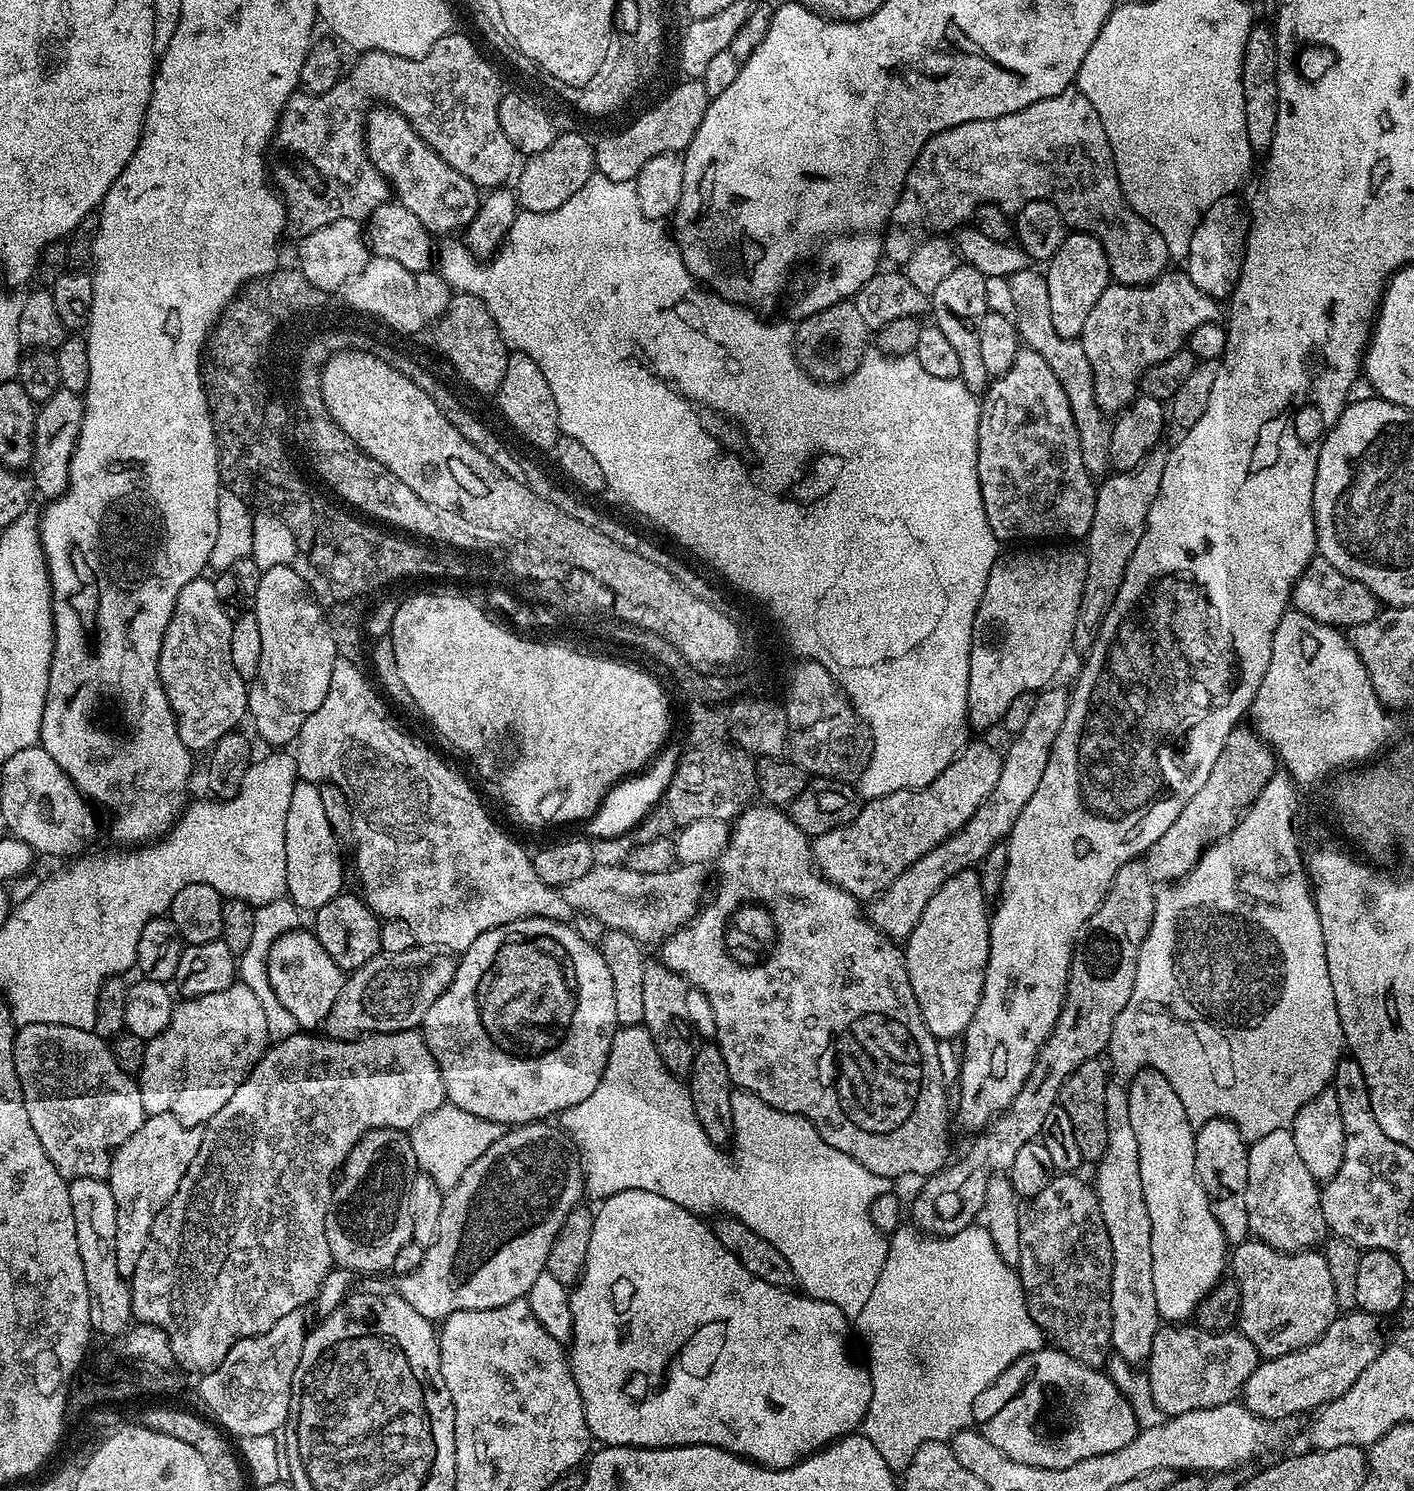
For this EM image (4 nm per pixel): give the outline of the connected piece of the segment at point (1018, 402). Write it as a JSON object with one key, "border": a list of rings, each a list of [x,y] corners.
{"border":[[[1021,347],[1014,358],[1014,366],[1006,370],[1006,374],[995,377],[982,393],[980,406],[980,425],[978,426],[978,478],[982,490],[983,506],[986,510],[986,522],[990,522],[990,530],[997,540],[1024,540],[1020,542],[1080,542],[1087,537],[1090,526],[1094,522],[1094,506],[1096,505],[1097,481],[1086,470],[1086,462],[1082,462],[1082,450],[1078,446],[1078,426],[1074,426],[1074,414],[1070,414],[1070,402],[1066,402],[1066,390],[1054,378],[1054,370],[1046,366],[1045,360],[1034,354],[1034,350]]]}

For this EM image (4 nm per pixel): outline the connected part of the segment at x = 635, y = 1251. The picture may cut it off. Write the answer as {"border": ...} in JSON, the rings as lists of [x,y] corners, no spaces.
{"border":[[[622,1190],[618,1194],[606,1197],[599,1201],[594,1212],[594,1231],[590,1234],[590,1250],[586,1252],[586,1262],[584,1263],[584,1273],[576,1281],[570,1292],[570,1314],[572,1315],[572,1339],[570,1341],[570,1363],[572,1365],[572,1377],[578,1386],[578,1394],[582,1394],[582,1410],[586,1414],[586,1426],[590,1430],[593,1441],[597,1445],[610,1448],[627,1446],[629,1448],[684,1448],[687,1444],[709,1444],[715,1448],[721,1448],[727,1452],[733,1452],[736,1456],[742,1456],[746,1460],[753,1460],[756,1464],[761,1464],[764,1468],[789,1468],[794,1466],[805,1456],[827,1448],[835,1440],[840,1440],[843,1436],[851,1436],[863,1425],[864,1415],[868,1409],[868,1403],[872,1397],[872,1379],[868,1377],[867,1367],[860,1364],[852,1357],[852,1352],[848,1349],[848,1328],[850,1332],[850,1320],[844,1316],[842,1310],[832,1305],[828,1301],[815,1300],[807,1294],[801,1294],[796,1290],[785,1290],[778,1286],[770,1286],[770,1282],[762,1282],[718,1238],[712,1233],[711,1227],[703,1224],[701,1217],[695,1212],[688,1212],[682,1206],[670,1202],[670,1198],[662,1198],[662,1194],[650,1194],[646,1190]]]}

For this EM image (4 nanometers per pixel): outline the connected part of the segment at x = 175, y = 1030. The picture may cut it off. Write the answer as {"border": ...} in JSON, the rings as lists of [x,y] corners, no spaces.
{"border":[[[244,983],[226,986],[226,990],[218,990],[218,994],[181,999],[172,1009],[170,1026],[144,1045],[138,1083],[145,1113],[148,1116],[170,1114],[178,1118],[178,1122],[193,1126],[207,1124],[214,1114],[218,1114],[218,1110],[222,1110],[222,1106],[226,1106],[226,1102],[230,1102],[230,1098],[234,1098],[234,1090],[242,1086],[244,1079],[252,1073],[252,1067],[262,1059],[269,1047],[265,1011],[257,995]]]}

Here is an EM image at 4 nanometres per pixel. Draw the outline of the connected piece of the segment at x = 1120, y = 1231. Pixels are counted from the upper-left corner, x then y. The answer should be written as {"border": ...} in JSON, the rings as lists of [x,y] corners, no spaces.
{"border":[[[1107,1083],[1104,1088],[1103,1112],[1106,1122],[1106,1150],[1097,1161],[1094,1191],[1099,1199],[1099,1210],[1106,1223],[1110,1236],[1112,1254],[1111,1278],[1111,1342],[1115,1355],[1120,1356],[1128,1364],[1141,1365],[1147,1361],[1153,1346],[1154,1334],[1160,1327],[1161,1319],[1157,1312],[1154,1295],[1153,1254],[1150,1247],[1150,1218],[1146,1210],[1145,1199],[1142,1198],[1141,1171],[1138,1170],[1138,1140],[1131,1127],[1129,1096],[1123,1084]]]}

